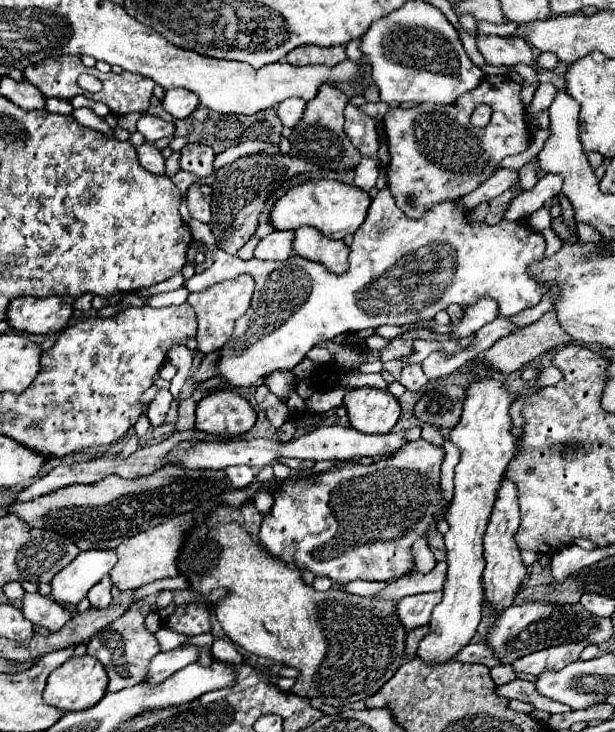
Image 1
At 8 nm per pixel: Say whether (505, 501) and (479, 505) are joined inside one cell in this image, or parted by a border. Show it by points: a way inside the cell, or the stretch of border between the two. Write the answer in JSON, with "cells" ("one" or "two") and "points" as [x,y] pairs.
{"cells":"two","points":[[483,585],[482,576],[485,568],[483,537],[496,501],[496,492],[504,477]]}

